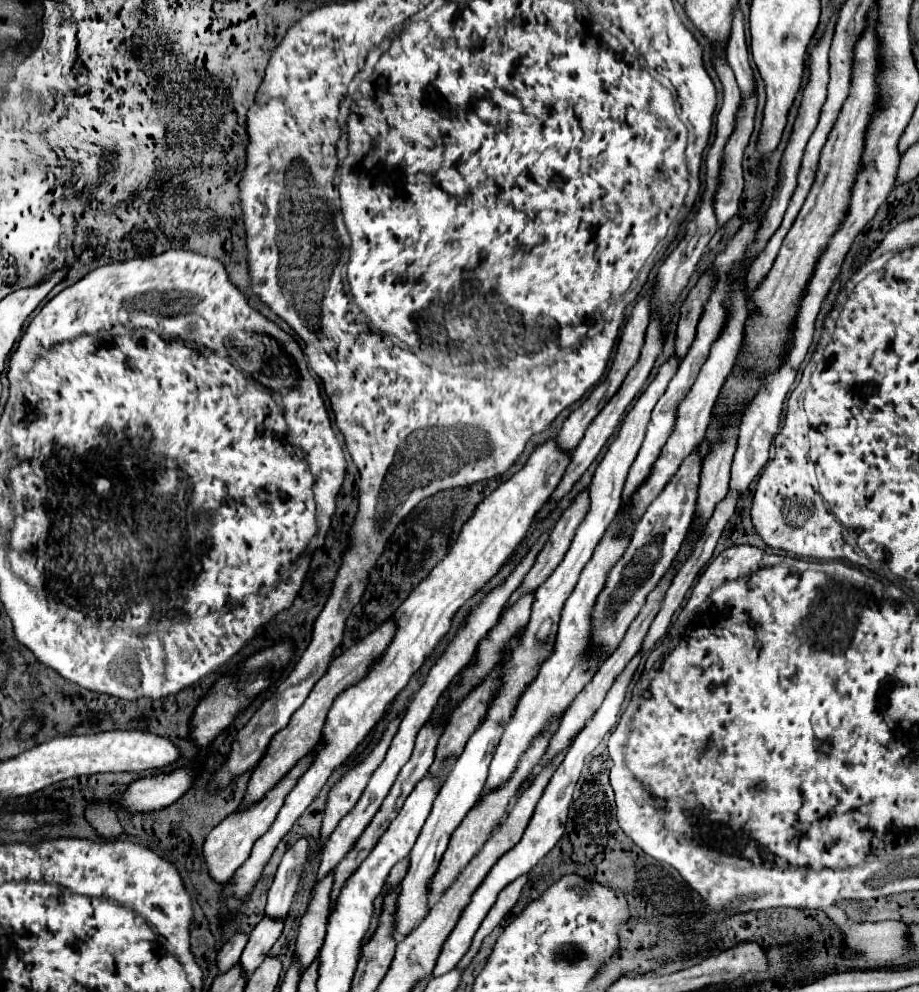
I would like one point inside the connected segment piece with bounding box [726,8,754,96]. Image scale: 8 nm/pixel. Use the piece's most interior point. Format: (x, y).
(737, 51)

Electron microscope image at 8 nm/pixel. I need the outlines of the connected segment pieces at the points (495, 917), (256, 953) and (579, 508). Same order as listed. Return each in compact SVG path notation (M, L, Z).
M520 876L518 880L514 880L512 884L508 884L508 888L504 888L504 892L500 892L496 904L490 908L488 916L484 918L484 924L480 924L480 928L478 928L474 940L472 940L472 946L470 946L470 950L466 952L464 960L460 960L458 968L466 968L466 966L472 962L472 958L474 958L476 952L480 950L482 940L484 940L484 938L500 924L500 920L514 908L514 904L518 902L518 896L520 896L520 892L522 892L522 888L524 888L524 884L526 884L526 876Z
M264 916L258 926L250 932L250 942L244 948L240 962L244 964L244 972L254 972L262 960L266 958L268 950L274 946L274 942L280 938L284 930L284 918L270 918Z
M584 490L584 492L578 494L578 498L574 500L574 504L562 514L562 518L558 520L558 524L552 528L548 542L544 544L544 548L538 552L538 556L534 560L534 566L524 576L524 580L520 582L520 586L512 592L512 596L508 598L508 602L504 604L504 608L510 608L524 594L536 592L536 588L548 580L548 576L556 570L556 566L562 562L564 554L568 552L572 536L574 536L580 520L584 518L586 510L588 510L588 490Z

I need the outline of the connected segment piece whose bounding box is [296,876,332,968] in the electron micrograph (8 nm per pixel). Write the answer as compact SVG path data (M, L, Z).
M326 876L322 882L314 886L314 898L310 900L308 912L300 922L296 952L300 952L300 960L304 960L304 968L316 958L316 952L324 942L330 890L332 890L332 876Z

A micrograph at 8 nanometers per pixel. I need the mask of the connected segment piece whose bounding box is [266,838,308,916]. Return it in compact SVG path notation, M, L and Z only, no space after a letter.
M300 838L282 856L282 862L276 870L274 882L268 892L266 914L272 912L272 916L280 916L280 912L290 910L290 904L298 890L298 882L302 878L306 860L308 860L308 838Z

